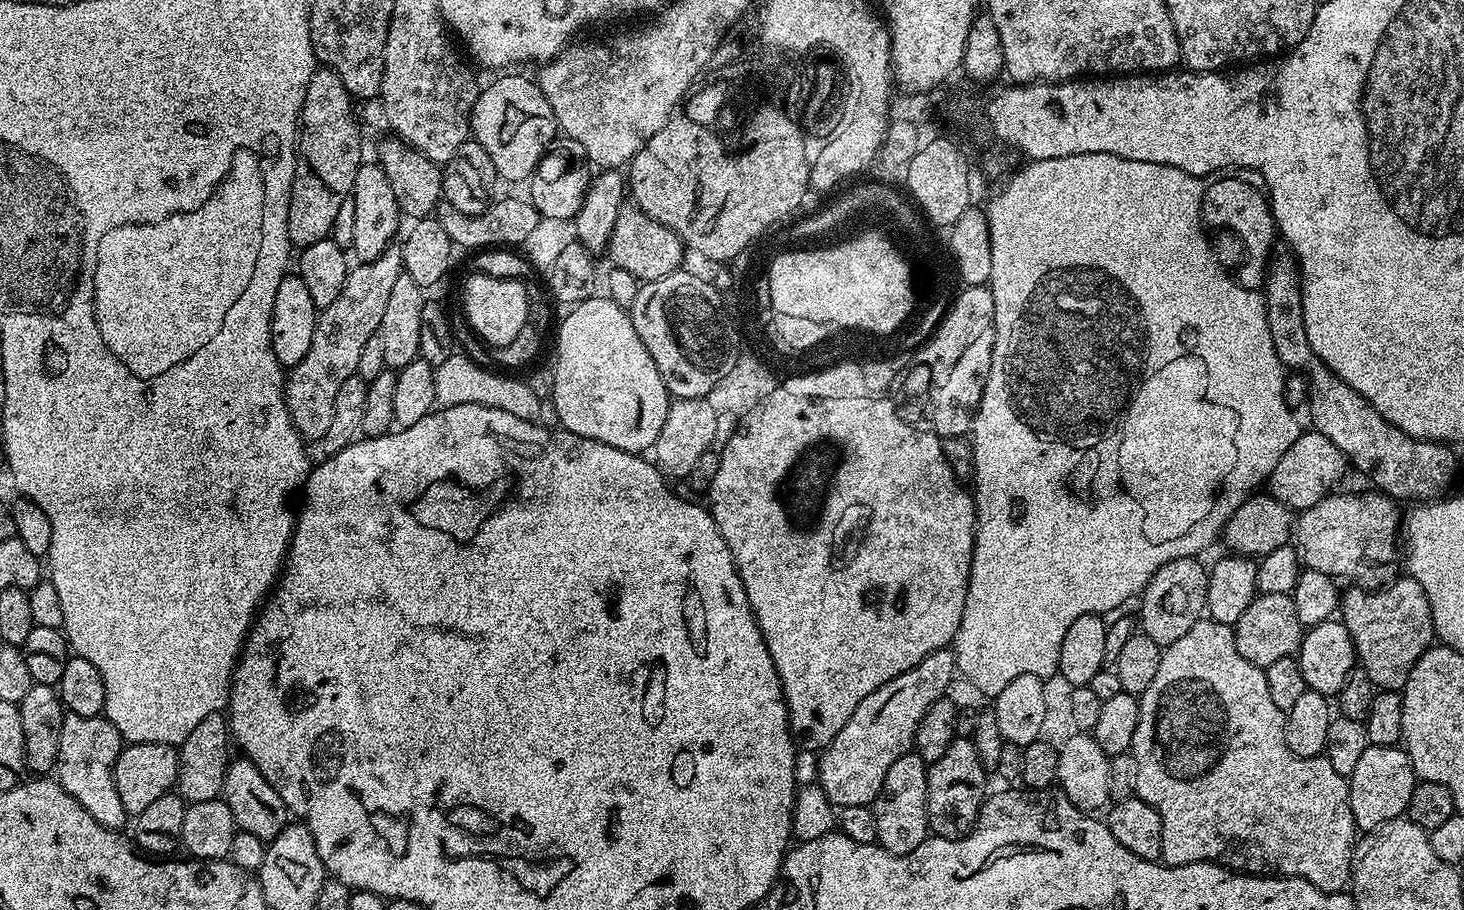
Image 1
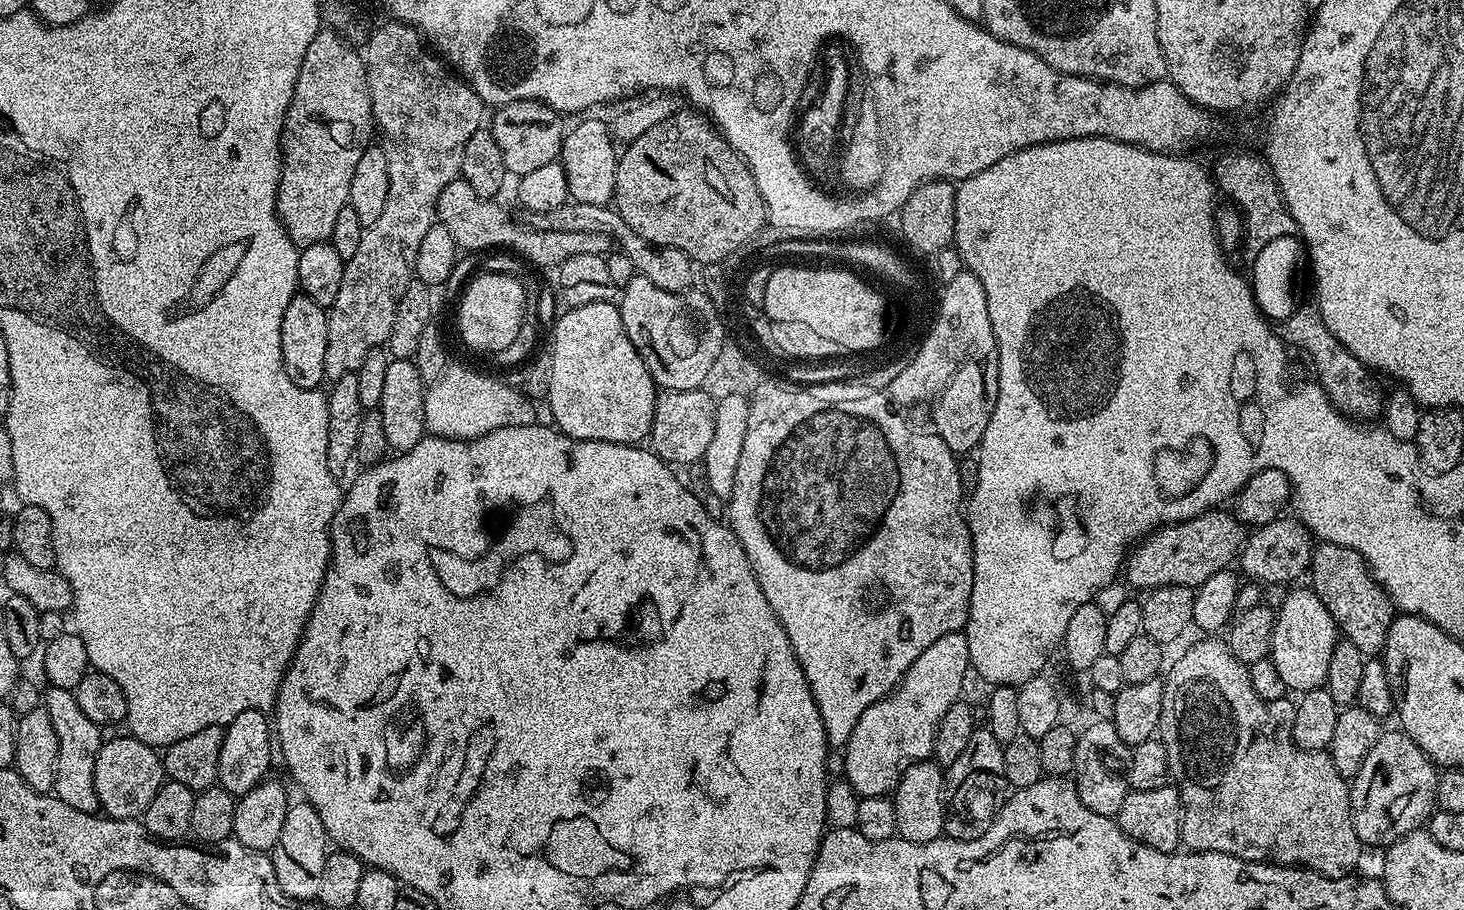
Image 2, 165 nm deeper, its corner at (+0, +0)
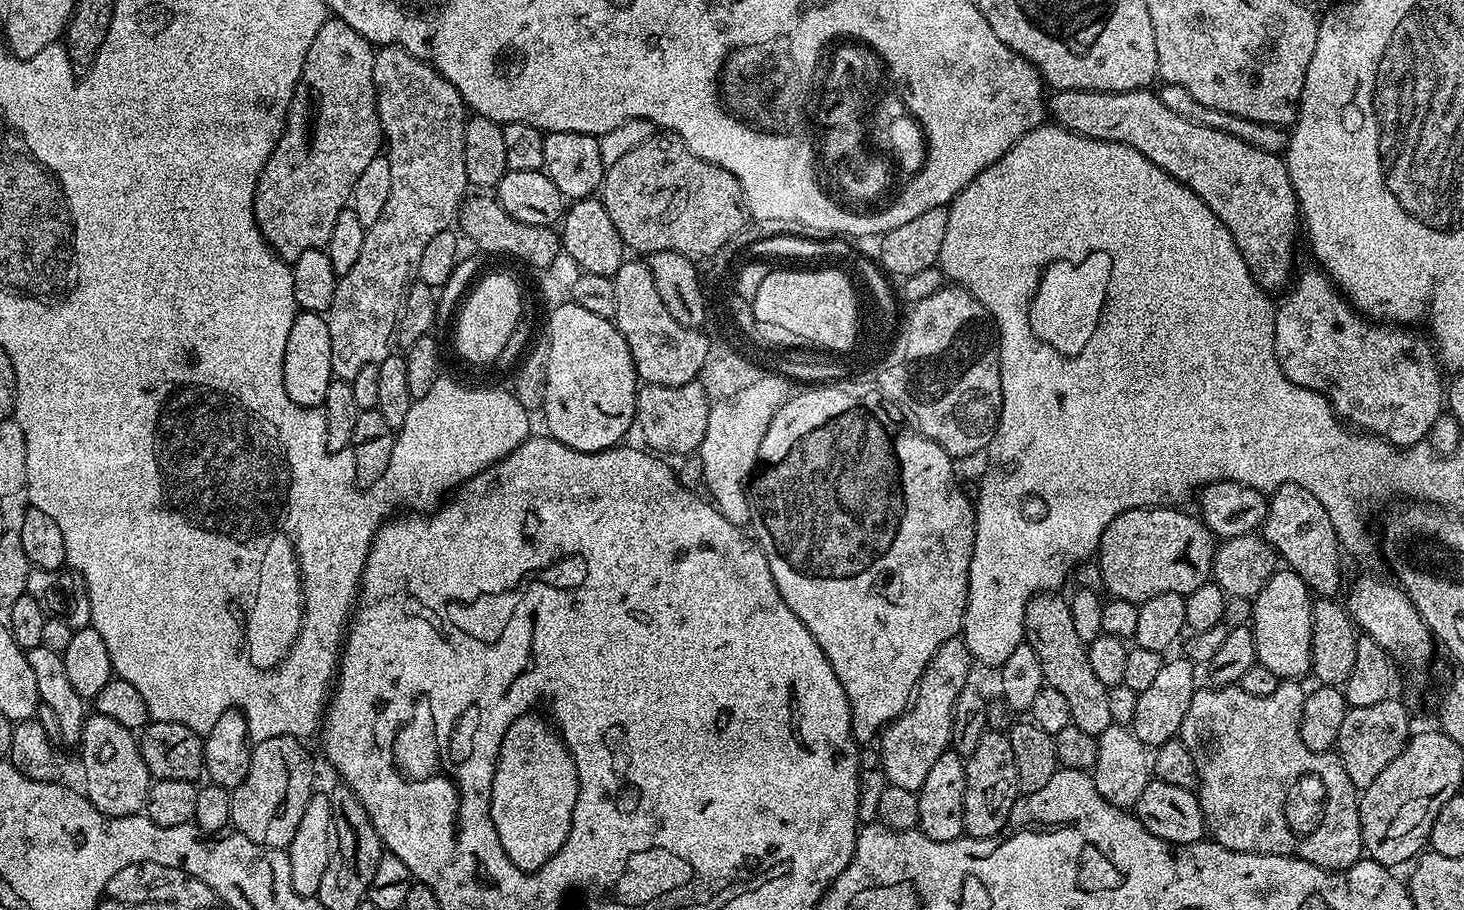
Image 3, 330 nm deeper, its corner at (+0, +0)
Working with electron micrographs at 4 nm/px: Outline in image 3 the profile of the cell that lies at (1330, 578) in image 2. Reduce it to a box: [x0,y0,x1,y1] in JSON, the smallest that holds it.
[1262,484,1342,598]

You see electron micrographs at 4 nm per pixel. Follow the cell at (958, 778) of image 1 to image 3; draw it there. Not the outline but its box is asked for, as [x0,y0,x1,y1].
[964,730,1018,838]

